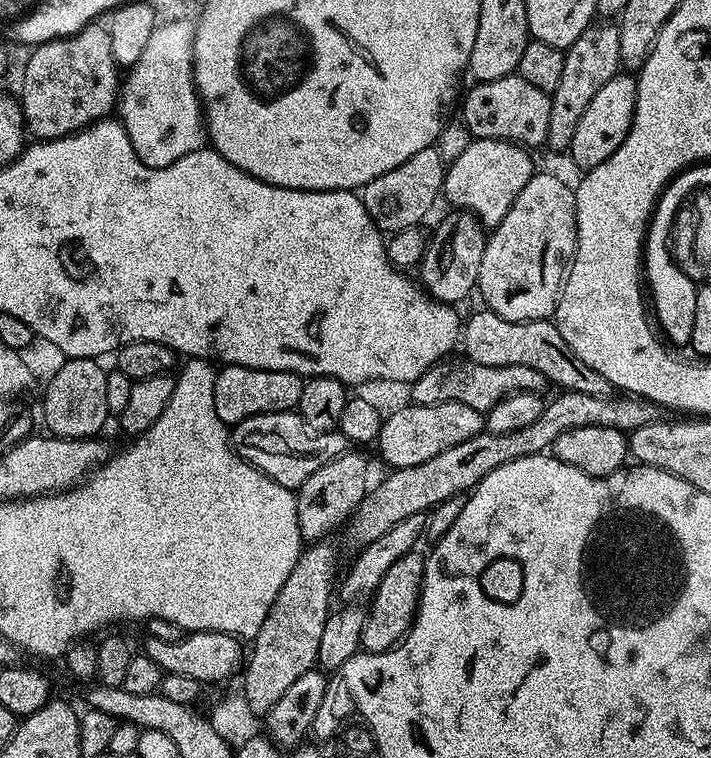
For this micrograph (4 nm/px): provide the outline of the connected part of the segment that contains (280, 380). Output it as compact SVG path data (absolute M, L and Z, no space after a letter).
M224 364L214 382L214 410L218 410L218 418L222 418L225 426L234 426L254 414L293 411L299 405L303 389L304 380L293 372Z

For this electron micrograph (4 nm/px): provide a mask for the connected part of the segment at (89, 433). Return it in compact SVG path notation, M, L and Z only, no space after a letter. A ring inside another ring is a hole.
M71 358L48 380L48 389L44 392L44 424L53 436L64 440L86 440L101 435L104 423L110 419L106 406L106 378L108 372L99 359Z

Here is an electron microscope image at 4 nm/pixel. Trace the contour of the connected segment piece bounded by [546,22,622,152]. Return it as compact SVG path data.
M593 22L588 29L565 51L562 62L562 78L558 81L558 90L551 92L550 130L547 147L560 152L571 149L574 129L582 119L586 106L590 106L594 94L605 82L610 82L621 71L620 47L618 46L619 27L612 22Z

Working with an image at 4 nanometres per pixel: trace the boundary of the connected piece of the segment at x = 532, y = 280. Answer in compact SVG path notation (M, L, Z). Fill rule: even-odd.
M537 171L530 178L530 182L526 182L526 186L522 189L522 194L518 194L518 198L514 198L514 206L510 206L510 210L506 214L506 218L502 218L502 222L498 222L498 226L491 229L487 233L484 241L484 253L482 254L482 270L478 274L478 296L485 300L487 311L498 314L502 318L506 318L510 322L522 322L527 320L547 320L556 311L556 303L560 300L560 290L564 286L564 278L566 269L569 267L570 261L576 254L576 193L573 185L567 184L560 176L555 176L552 172Z

